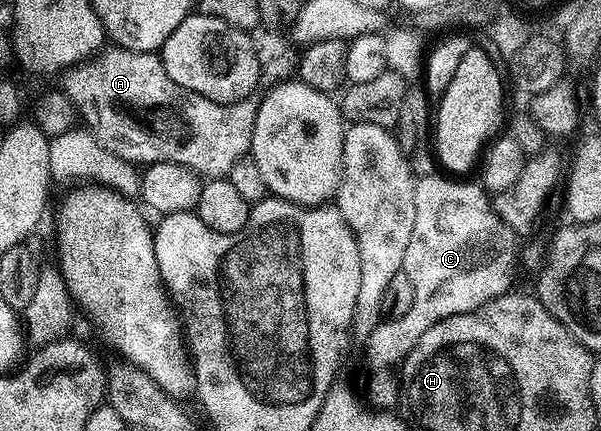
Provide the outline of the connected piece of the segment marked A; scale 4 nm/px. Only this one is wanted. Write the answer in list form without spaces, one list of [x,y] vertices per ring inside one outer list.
[[[117,45],[109,49],[73,68],[65,76],[64,86],[65,94],[76,105],[81,122],[98,138],[101,147],[106,147],[116,153],[116,157],[127,159],[135,165],[172,161],[206,179],[229,176],[232,165],[236,165],[238,159],[247,158],[252,141],[252,125],[256,123],[258,112],[257,98],[241,99],[235,103],[208,101],[208,97],[200,97],[200,93],[192,93],[176,85],[176,81],[172,81],[164,69],[161,54],[153,51],[125,51]]]

